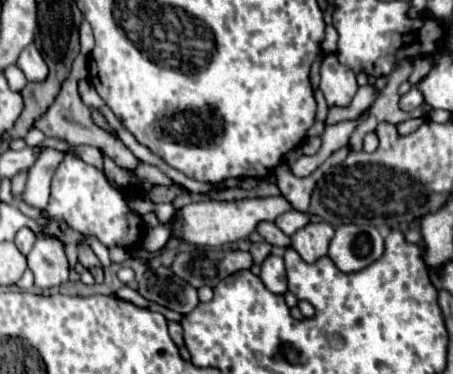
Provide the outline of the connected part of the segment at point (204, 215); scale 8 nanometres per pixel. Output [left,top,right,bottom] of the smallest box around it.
[175,197,291,247]

